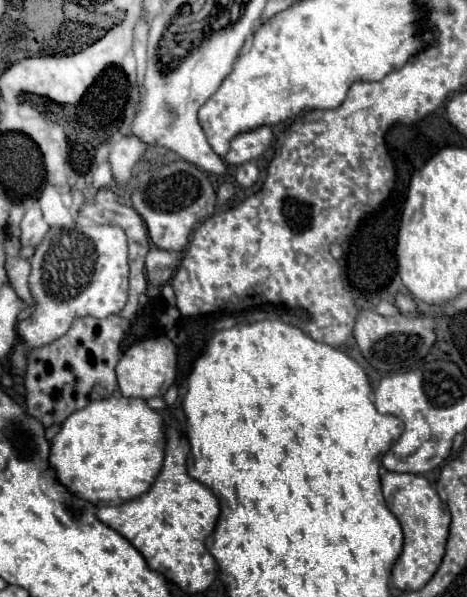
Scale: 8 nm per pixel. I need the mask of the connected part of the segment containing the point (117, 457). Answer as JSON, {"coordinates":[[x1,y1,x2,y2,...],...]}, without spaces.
{"coordinates":[[115,391,107,399,91,401,85,409,71,413,61,431,51,441,49,465,55,471,57,483,67,487,73,495,93,503,95,507,103,505,121,505,129,499,143,495,155,481,161,463,163,463,163,419,157,411,149,409,143,399,127,399,119,391]]}

